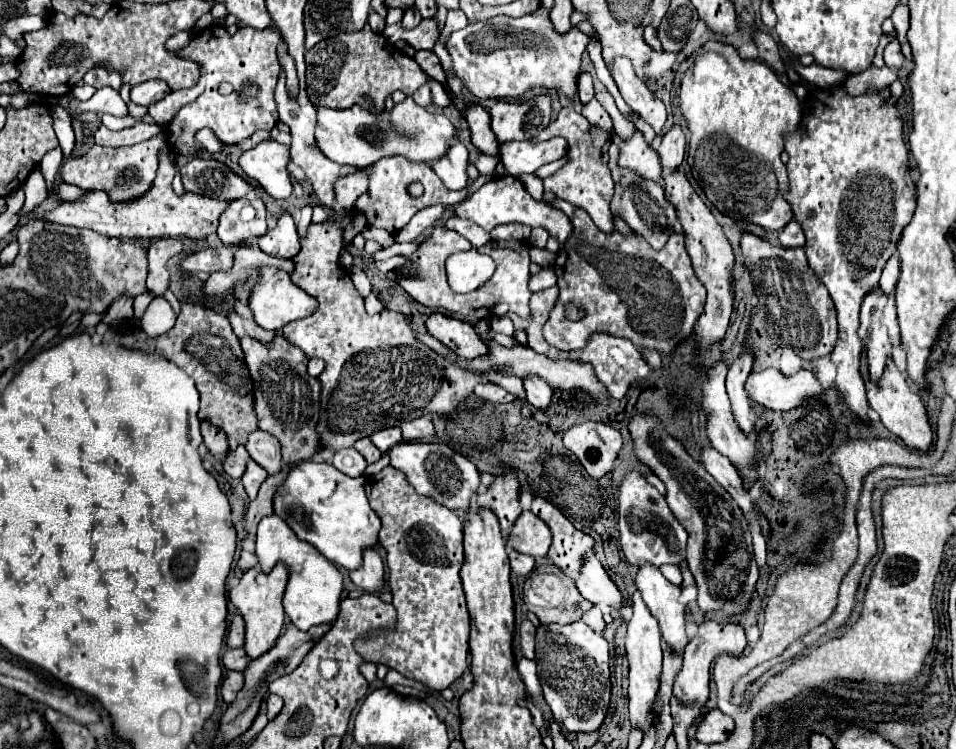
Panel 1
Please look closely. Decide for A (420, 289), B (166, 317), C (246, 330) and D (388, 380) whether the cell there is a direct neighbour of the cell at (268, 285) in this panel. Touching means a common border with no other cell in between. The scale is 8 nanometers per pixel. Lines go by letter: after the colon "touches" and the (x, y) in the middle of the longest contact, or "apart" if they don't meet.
A: apart
B: apart
C: touches (265, 328)
D: touches (308, 294)

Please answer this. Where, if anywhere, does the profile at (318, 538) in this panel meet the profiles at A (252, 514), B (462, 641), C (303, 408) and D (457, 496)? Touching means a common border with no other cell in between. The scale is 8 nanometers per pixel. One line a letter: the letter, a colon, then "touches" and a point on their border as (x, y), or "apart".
A: touches (278, 487)
B: touches (374, 510)
C: touches (302, 460)
D: apart

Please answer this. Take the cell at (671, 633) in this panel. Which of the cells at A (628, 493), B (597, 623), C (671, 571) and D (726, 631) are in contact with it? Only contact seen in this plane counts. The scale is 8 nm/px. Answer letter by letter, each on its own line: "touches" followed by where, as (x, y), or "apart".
A: touches (648, 564)
B: apart
C: touches (666, 578)
D: touches (684, 648)

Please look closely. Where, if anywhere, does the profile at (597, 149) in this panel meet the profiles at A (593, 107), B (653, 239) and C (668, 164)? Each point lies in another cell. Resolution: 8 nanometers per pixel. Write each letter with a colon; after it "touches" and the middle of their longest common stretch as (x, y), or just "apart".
A: touches (593, 124)
B: touches (612, 180)
C: apart

